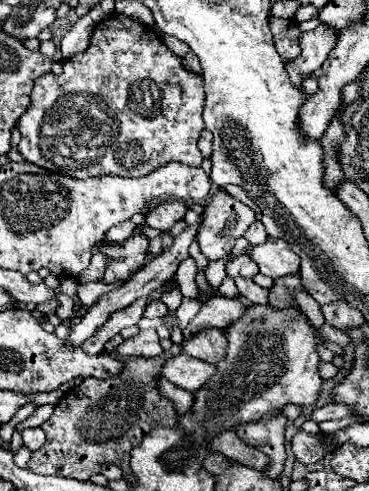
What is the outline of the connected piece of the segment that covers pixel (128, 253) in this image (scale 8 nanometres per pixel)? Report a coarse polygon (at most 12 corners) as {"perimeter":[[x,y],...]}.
{"perimeter":[[145,236],[105,244],[105,284],[141,270],[147,260]]}

